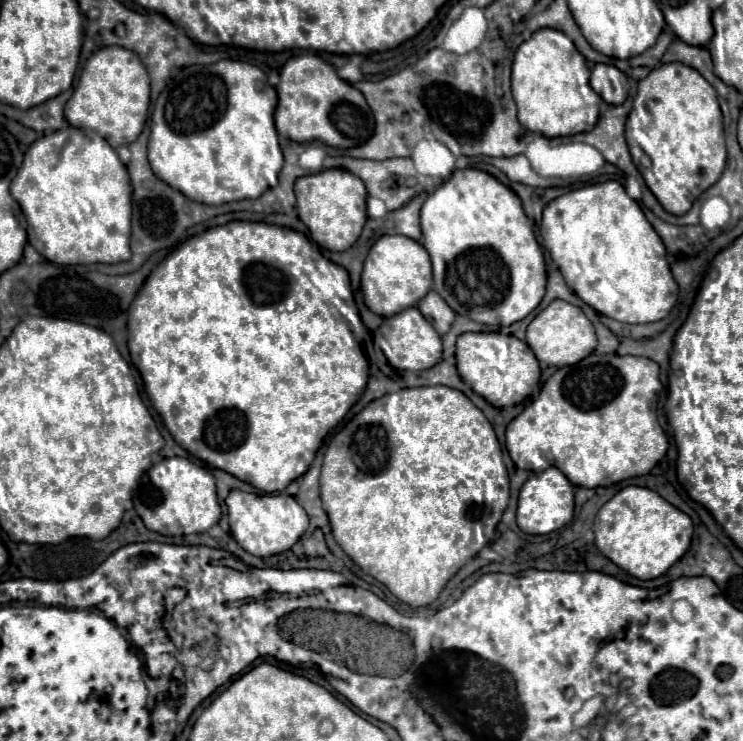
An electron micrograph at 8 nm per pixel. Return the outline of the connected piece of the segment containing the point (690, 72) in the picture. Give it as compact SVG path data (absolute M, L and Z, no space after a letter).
M662 63L640 81L625 127L626 143L638 167L642 153L650 157L656 145L652 167L640 167L640 173L668 213L684 215L718 181L726 167L727 149L718 95L696 69L684 63Z

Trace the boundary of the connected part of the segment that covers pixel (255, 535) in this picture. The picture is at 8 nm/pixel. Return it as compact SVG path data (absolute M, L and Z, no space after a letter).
M234 489L226 497L226 507L228 507L228 521L230 521L232 537L242 549L258 557L270 557L270 555L288 551L308 529L306 511L288 493L258 495L258 493L246 493L246 491Z

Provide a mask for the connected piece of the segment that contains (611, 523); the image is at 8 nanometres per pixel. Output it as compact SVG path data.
M630 485L620 489L602 505L594 519L592 531L596 535L596 547L604 557L636 579L646 581L666 573L688 551L692 539L692 521L656 491Z

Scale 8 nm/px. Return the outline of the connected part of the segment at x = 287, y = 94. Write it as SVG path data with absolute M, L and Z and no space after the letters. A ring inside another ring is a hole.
M303 51L288 60L280 69L278 107L276 107L276 129L280 135L296 143L322 141L328 147L358 147L374 135L374 115L364 95L340 79L332 65L320 55Z

